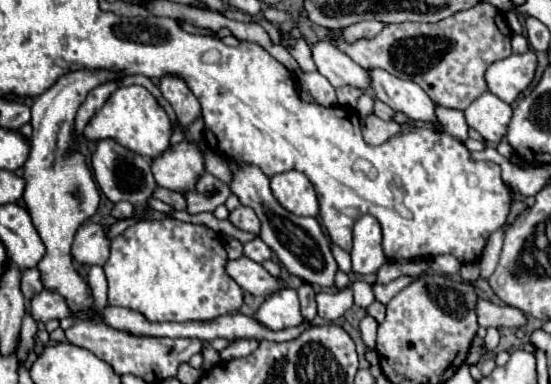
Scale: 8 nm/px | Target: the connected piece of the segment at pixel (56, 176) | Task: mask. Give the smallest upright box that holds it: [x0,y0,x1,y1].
[24,69,126,321]

